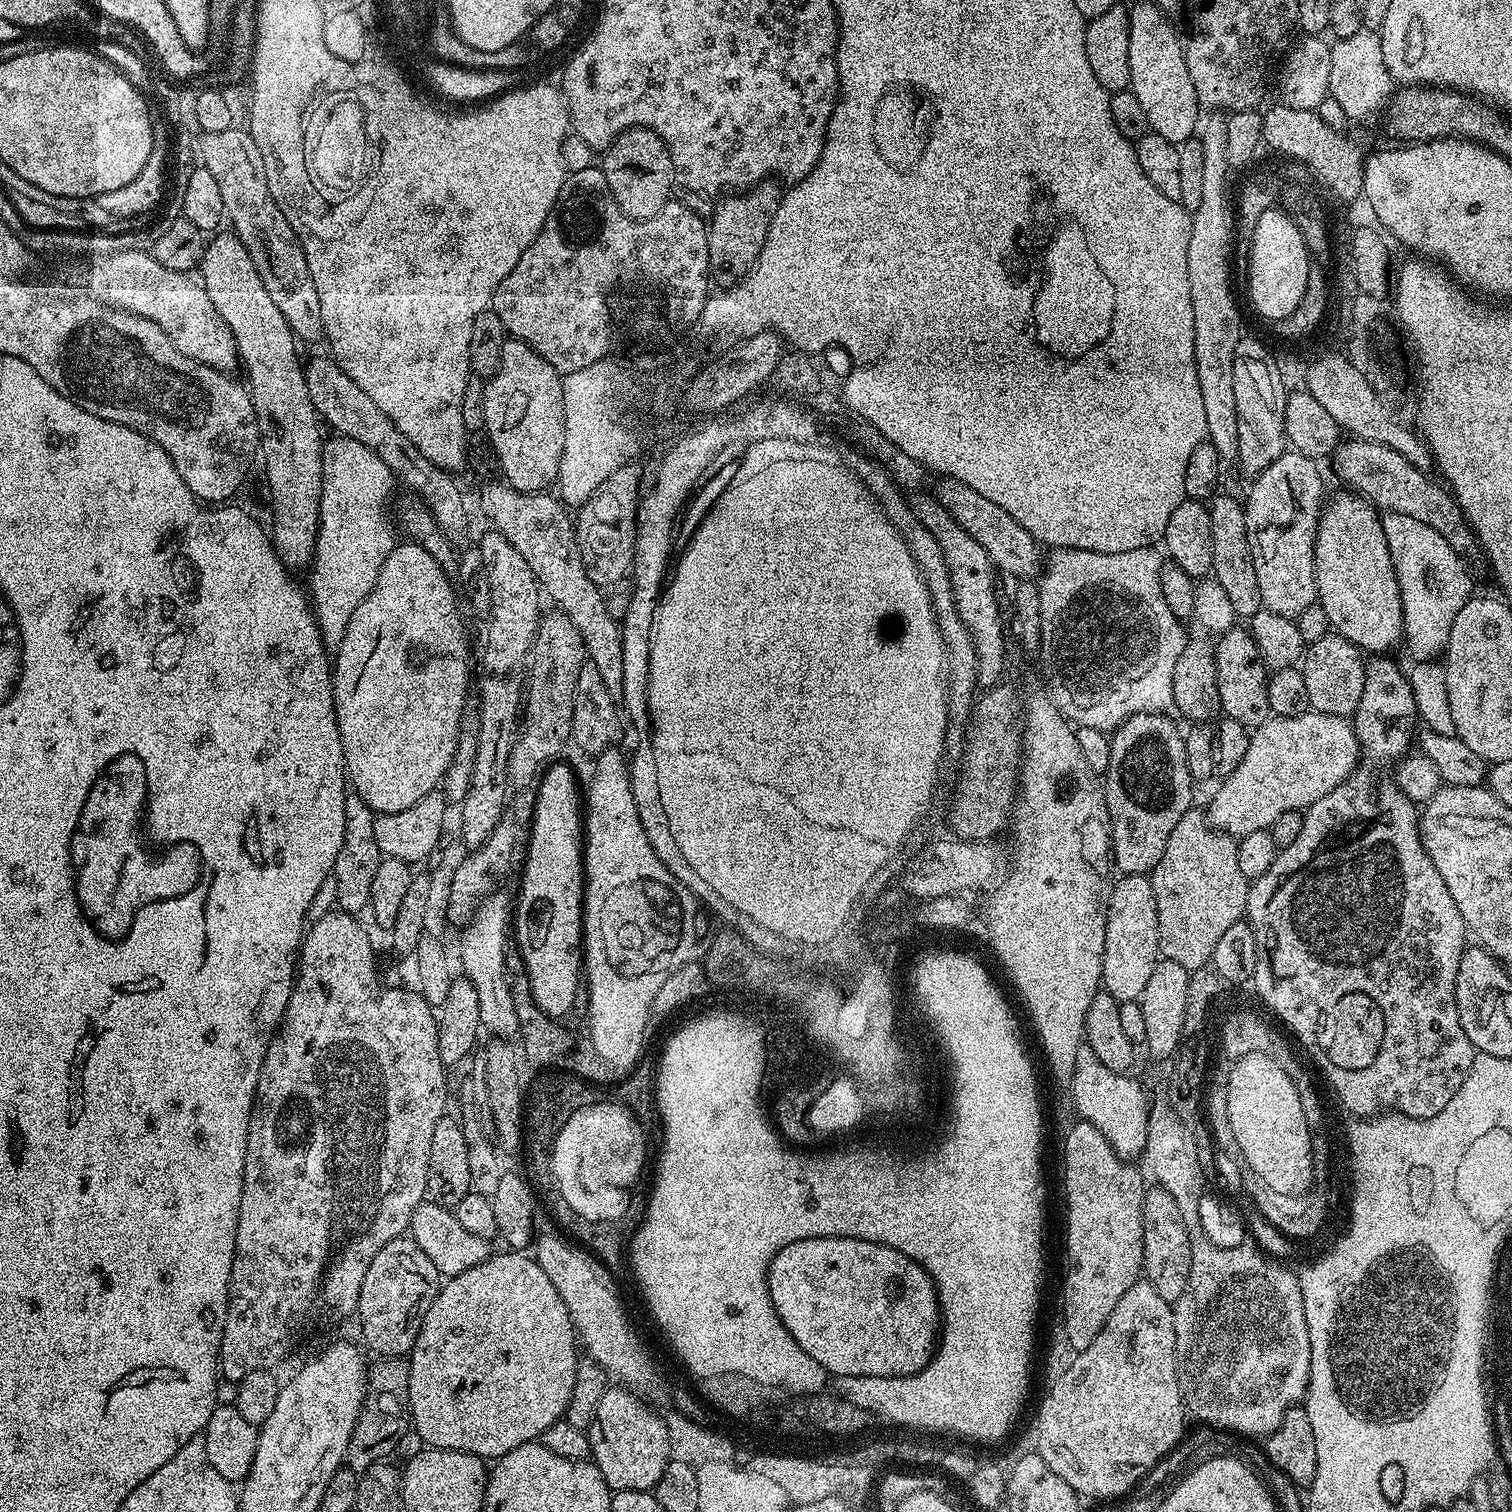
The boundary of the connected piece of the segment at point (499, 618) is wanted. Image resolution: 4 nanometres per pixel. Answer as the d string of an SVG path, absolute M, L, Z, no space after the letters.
M488 530L488 533L480 540L480 547L478 547L478 553L482 558L482 566L486 578L489 580L490 586L490 610L486 617L486 623L488 623L488 637L484 640L484 653L480 656L480 725L474 729L474 735L476 737L476 753L474 754L474 766L472 767L472 777L470 778L470 786L468 792L465 794L460 808L460 832L464 835L464 840L469 844L469 849L475 850L480 845L485 844L490 838L490 834L494 830L494 826L498 826L496 823L497 812L500 812L501 807L501 793L503 788L503 770L504 770L504 757L505 747L510 739L514 737L514 733L518 728L518 717L522 712L522 693L526 688L526 661L532 655L532 643L536 637L536 632L540 628L540 622L542 619L542 611L540 612L540 596L542 600L542 589L539 584L536 583L536 575L530 570L530 566L526 566L526 558L522 558L522 554L518 554L518 550L514 550L514 546L510 546L510 542L506 542L506 538L501 532L495 530Z

